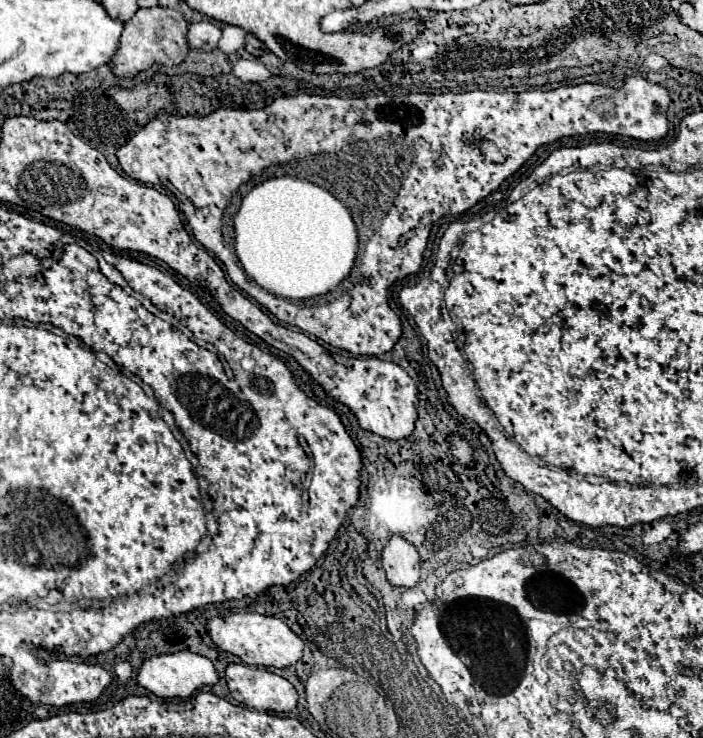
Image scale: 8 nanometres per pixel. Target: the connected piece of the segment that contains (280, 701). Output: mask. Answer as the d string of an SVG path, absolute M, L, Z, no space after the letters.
M247 664L227 666L227 686L231 696L255 710L293 712L297 708L297 690L285 678Z

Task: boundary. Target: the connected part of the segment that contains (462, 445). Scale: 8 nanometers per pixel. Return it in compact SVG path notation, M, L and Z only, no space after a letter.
M449 436L449 442L453 446L453 456L459 460L459 464L463 466L475 466L475 460L473 460L473 448L459 436Z

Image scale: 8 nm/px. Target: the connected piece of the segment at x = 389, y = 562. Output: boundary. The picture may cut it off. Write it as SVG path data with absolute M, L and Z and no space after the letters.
M393 536L383 550L383 570L397 588L411 588L419 582L419 552L401 536Z

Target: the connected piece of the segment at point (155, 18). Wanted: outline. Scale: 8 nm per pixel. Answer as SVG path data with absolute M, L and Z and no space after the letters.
M161 6L139 8L135 16L123 26L117 54L111 60L113 64L111 72L119 78L135 78L141 70L147 70L153 64L163 64L163 66L181 64L189 52L185 40L185 28L189 28L189 22L171 8L161 8Z

